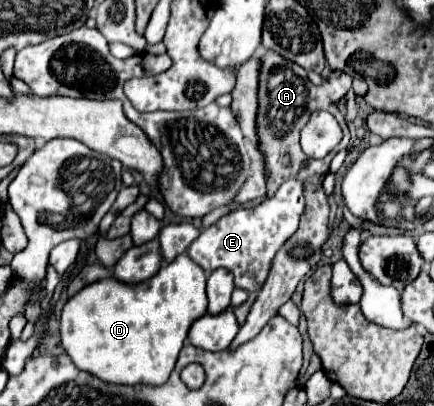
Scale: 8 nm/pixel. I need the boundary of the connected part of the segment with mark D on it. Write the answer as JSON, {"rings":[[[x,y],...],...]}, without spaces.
{"rings":[[[180,255],[172,263],[160,267],[160,271],[152,279],[138,285],[126,285],[110,277],[90,283],[88,287],[72,295],[66,301],[60,319],[62,347],[72,363],[76,363],[76,367],[88,371],[90,375],[96,375],[106,383],[162,385],[168,381],[178,353],[184,347],[190,323],[206,313],[206,303],[206,273],[196,263],[192,263],[190,257]]]}

